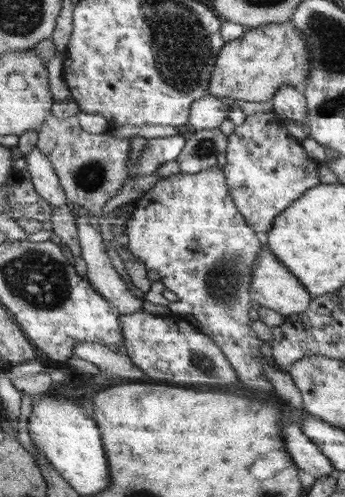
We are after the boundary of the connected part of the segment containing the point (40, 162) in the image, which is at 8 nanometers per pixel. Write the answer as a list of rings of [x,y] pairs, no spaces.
[[[37,146],[25,155],[25,158],[28,162],[27,170],[32,175],[38,193],[54,208],[70,205],[67,193],[49,157]]]

